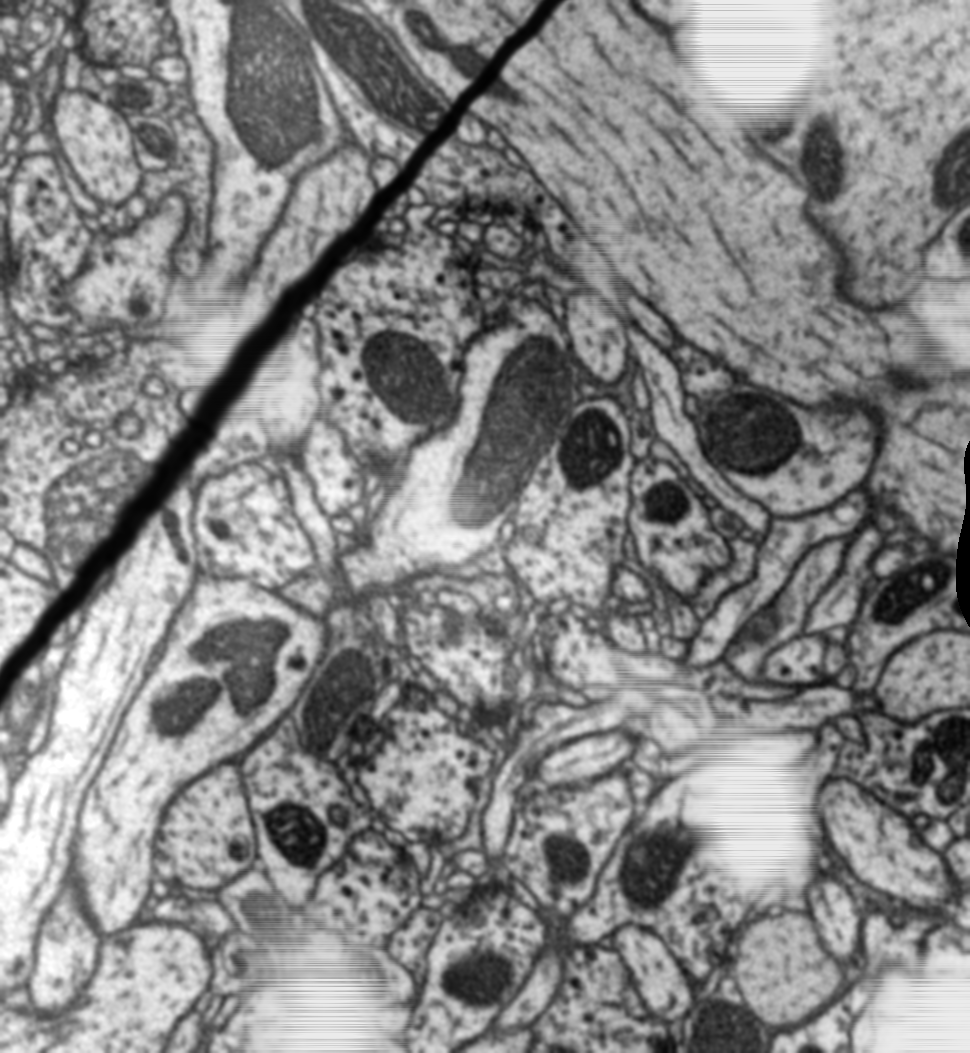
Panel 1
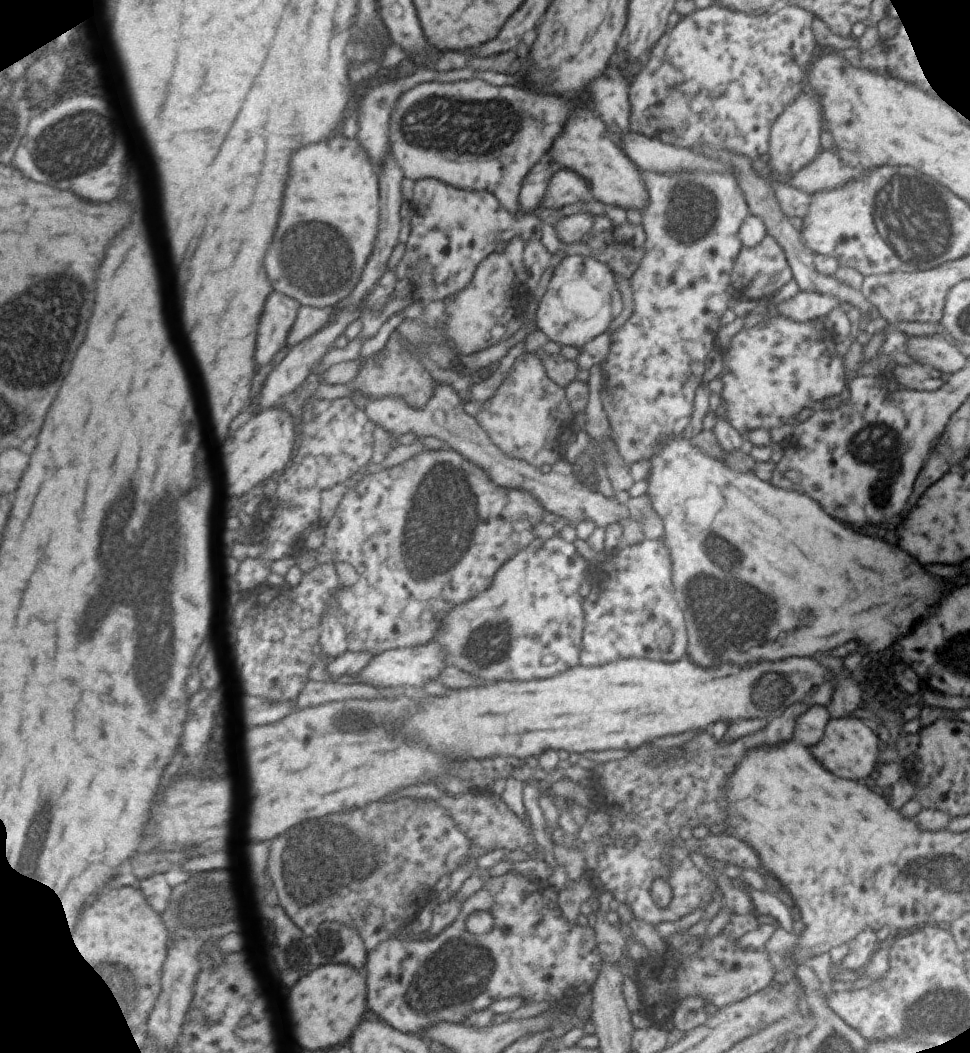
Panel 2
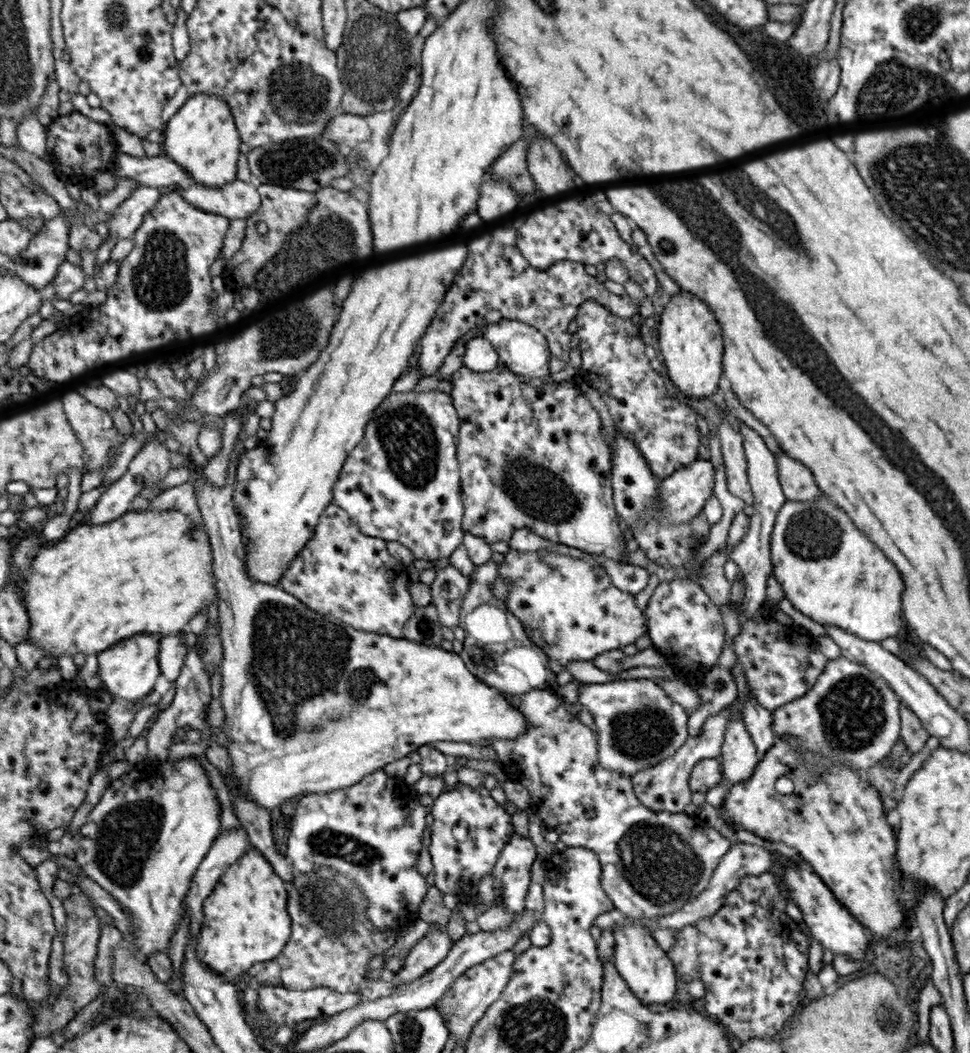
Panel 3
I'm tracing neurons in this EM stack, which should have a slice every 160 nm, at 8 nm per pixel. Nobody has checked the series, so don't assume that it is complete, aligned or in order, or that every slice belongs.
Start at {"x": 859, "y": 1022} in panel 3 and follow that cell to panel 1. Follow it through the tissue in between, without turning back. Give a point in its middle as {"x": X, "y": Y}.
{"x": 784, "y": 975}

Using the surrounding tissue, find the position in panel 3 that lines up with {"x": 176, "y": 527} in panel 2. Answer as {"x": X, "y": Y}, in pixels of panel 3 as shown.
{"x": 688, "y": 212}

